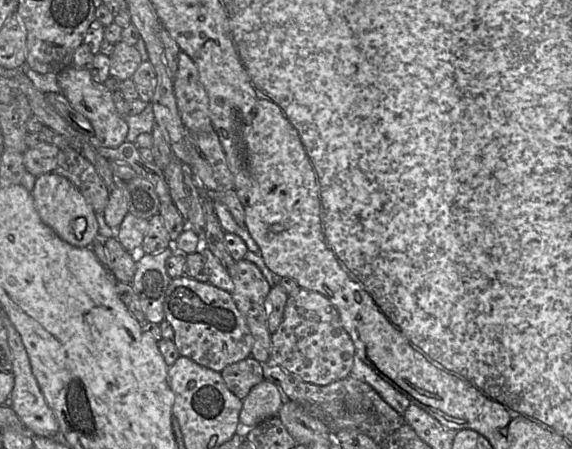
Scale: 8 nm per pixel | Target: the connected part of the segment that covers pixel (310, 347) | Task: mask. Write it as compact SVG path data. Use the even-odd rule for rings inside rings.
M303 288L298 294L288 297L283 320L272 334L269 363L297 374L305 382L324 386L352 375L355 355L354 343L342 325L338 310L328 298L317 291Z

